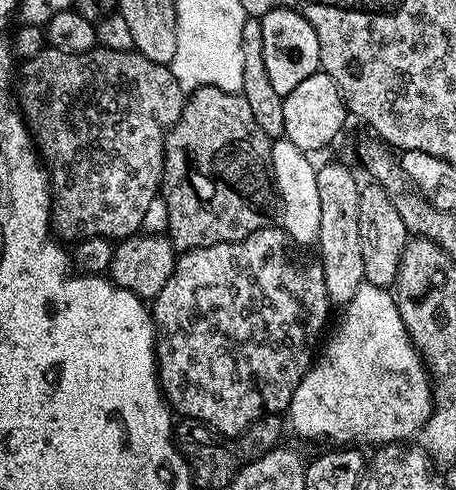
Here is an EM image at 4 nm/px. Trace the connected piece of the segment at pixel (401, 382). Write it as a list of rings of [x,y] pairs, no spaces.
[[[364,284],[357,287],[357,295],[353,295],[353,299],[342,310],[343,318],[339,321],[339,333],[335,333],[331,337],[331,342],[323,349],[323,354],[314,358],[313,364],[308,369],[307,374],[301,379],[301,383],[297,383],[297,391],[293,391],[293,399],[289,406],[289,414],[291,413],[291,421],[289,417],[289,425],[295,428],[295,433],[299,437],[308,437],[311,441],[323,441],[328,437],[331,443],[339,447],[347,447],[354,443],[356,446],[371,445],[370,447],[382,447],[384,445],[393,445],[396,443],[406,442],[408,439],[422,430],[423,425],[429,419],[431,414],[431,406],[433,404],[433,382],[428,374],[426,364],[419,352],[416,351],[415,345],[409,339],[405,323],[401,319],[399,309],[395,305],[395,298],[386,288],[378,285]]]

